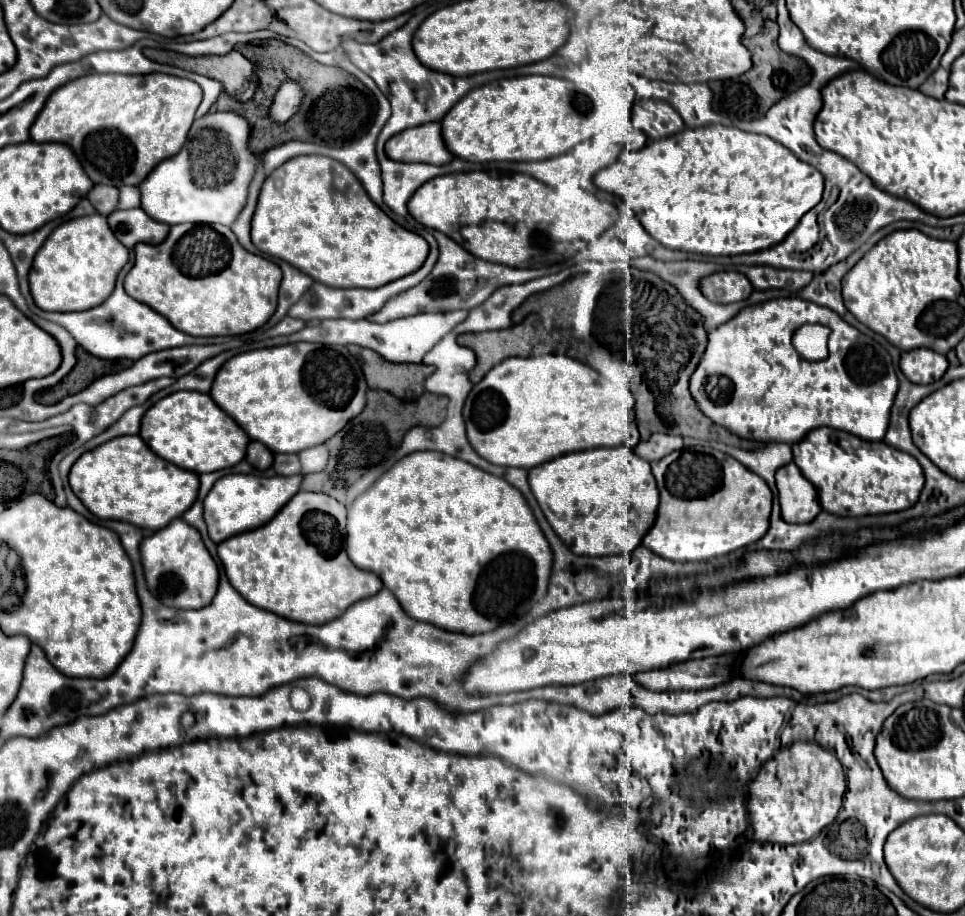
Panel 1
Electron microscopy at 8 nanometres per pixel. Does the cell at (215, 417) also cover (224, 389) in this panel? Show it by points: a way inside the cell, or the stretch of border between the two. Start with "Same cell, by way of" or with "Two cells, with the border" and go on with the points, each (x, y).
Two cells, with the border (209, 393), (211, 395), (211, 398), (217, 403), (217, 406), (220, 406), (221, 410), (224, 410), (247, 433), (247, 436), (249, 436), (250, 441)

